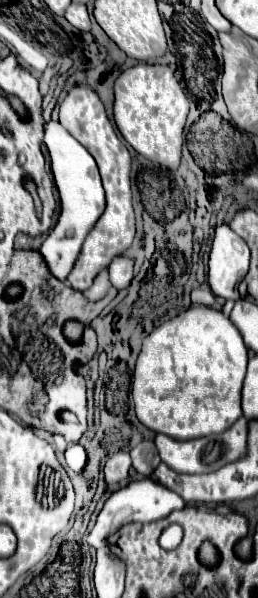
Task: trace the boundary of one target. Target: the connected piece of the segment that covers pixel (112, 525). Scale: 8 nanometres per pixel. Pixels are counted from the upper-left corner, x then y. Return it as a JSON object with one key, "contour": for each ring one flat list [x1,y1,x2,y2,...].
{"contour":[[142,478,142,480,134,480,130,482,128,486,120,488,118,492,114,492,104,508,100,510,98,514,98,520,96,520,96,526,94,530,90,532,88,536,88,542,94,546,94,548,102,548,108,544,108,538,124,524,130,524,130,522,154,522,154,520,160,520,164,516,168,516,172,510,182,510,184,508,184,500,180,496,176,496,174,492,170,492,168,488,164,488,162,484,158,484,156,480,152,478]]}

